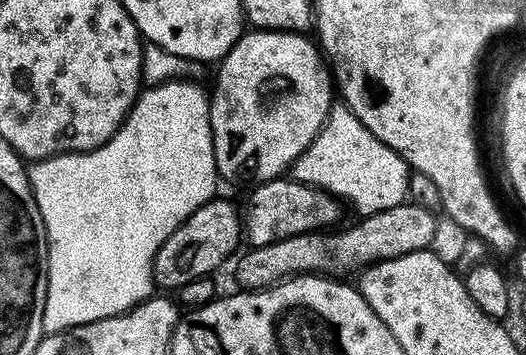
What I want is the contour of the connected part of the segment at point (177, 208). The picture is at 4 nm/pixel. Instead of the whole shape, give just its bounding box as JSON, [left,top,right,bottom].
[28,78,217,333]

